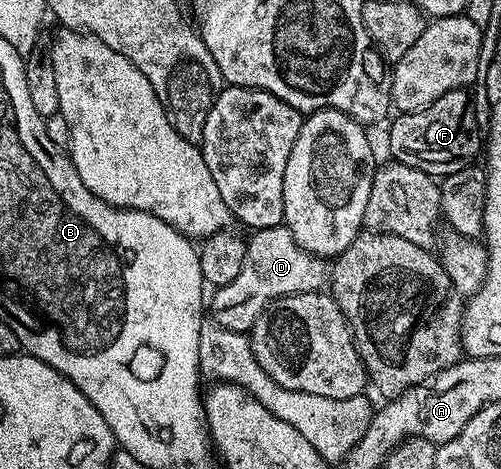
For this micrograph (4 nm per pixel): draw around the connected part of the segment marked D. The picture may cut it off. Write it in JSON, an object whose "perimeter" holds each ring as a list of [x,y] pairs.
{"perimeter":[[[287,225],[257,229],[247,238],[246,259],[242,271],[228,285],[221,285],[211,294],[210,309],[216,312],[215,324],[230,331],[248,333],[271,301],[292,293],[319,293],[329,284],[330,265],[325,258],[306,251],[294,239]]]}

